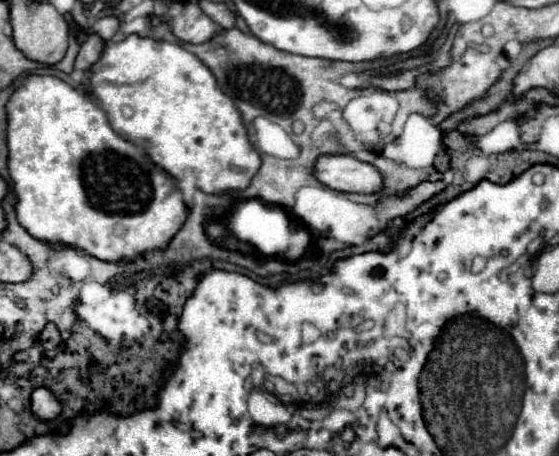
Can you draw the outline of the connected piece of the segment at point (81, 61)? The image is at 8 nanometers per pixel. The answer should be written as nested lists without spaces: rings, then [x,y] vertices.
[[[90,33],[86,37],[86,41],[80,47],[80,53],[76,57],[76,69],[88,69],[92,63],[96,63],[96,59],[100,57],[100,51],[104,47],[104,41],[100,39],[98,33]]]

